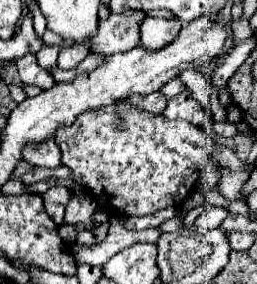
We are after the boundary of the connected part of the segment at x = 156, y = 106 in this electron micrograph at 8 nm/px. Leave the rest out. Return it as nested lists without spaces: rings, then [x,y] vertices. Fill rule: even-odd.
[[[157,91],[157,93],[149,93],[149,95],[133,95],[133,97],[129,97],[129,103],[133,103],[133,107],[137,107],[141,111],[159,115],[159,113],[163,113],[163,109],[167,105],[167,97]]]

